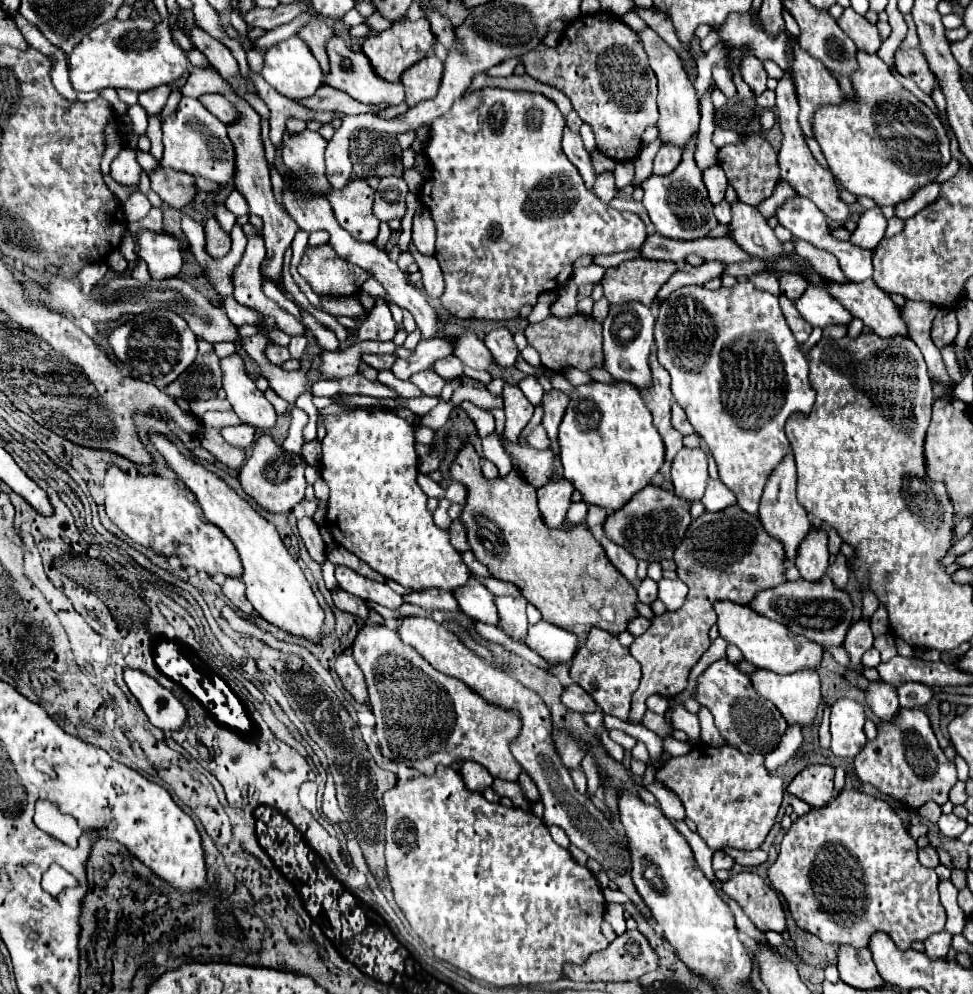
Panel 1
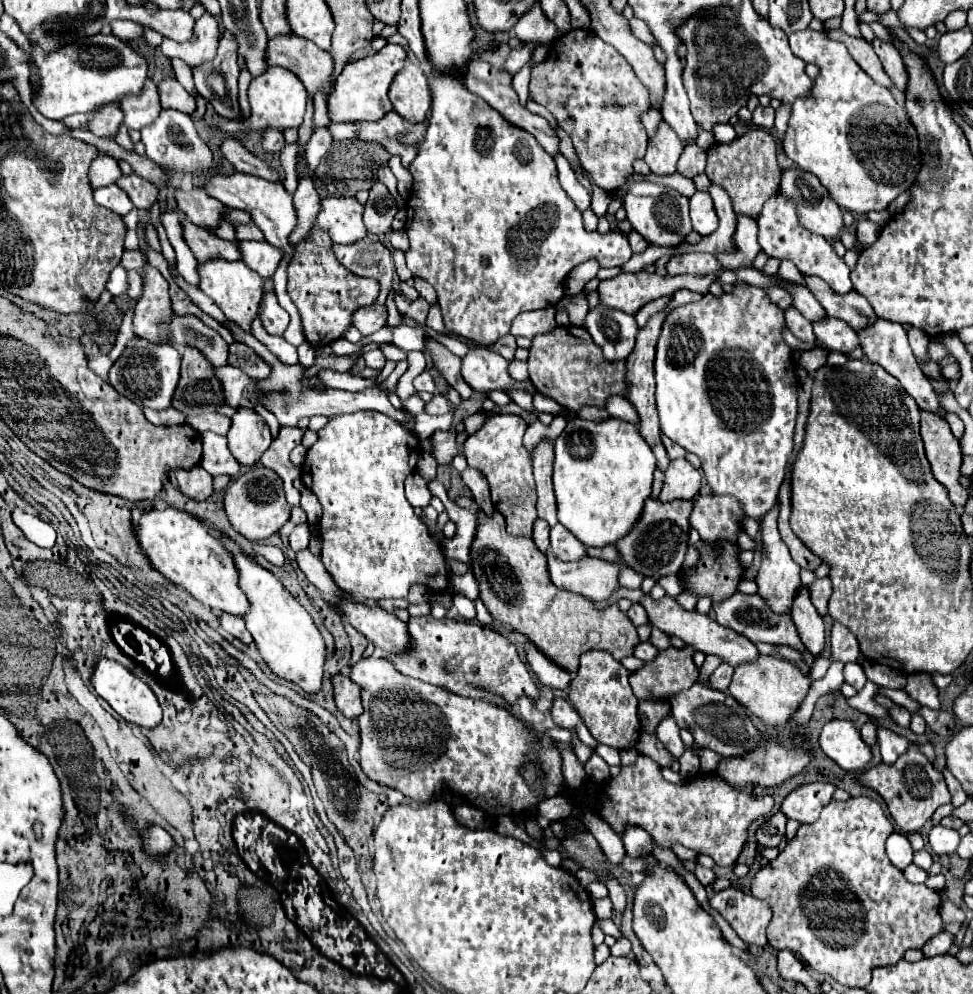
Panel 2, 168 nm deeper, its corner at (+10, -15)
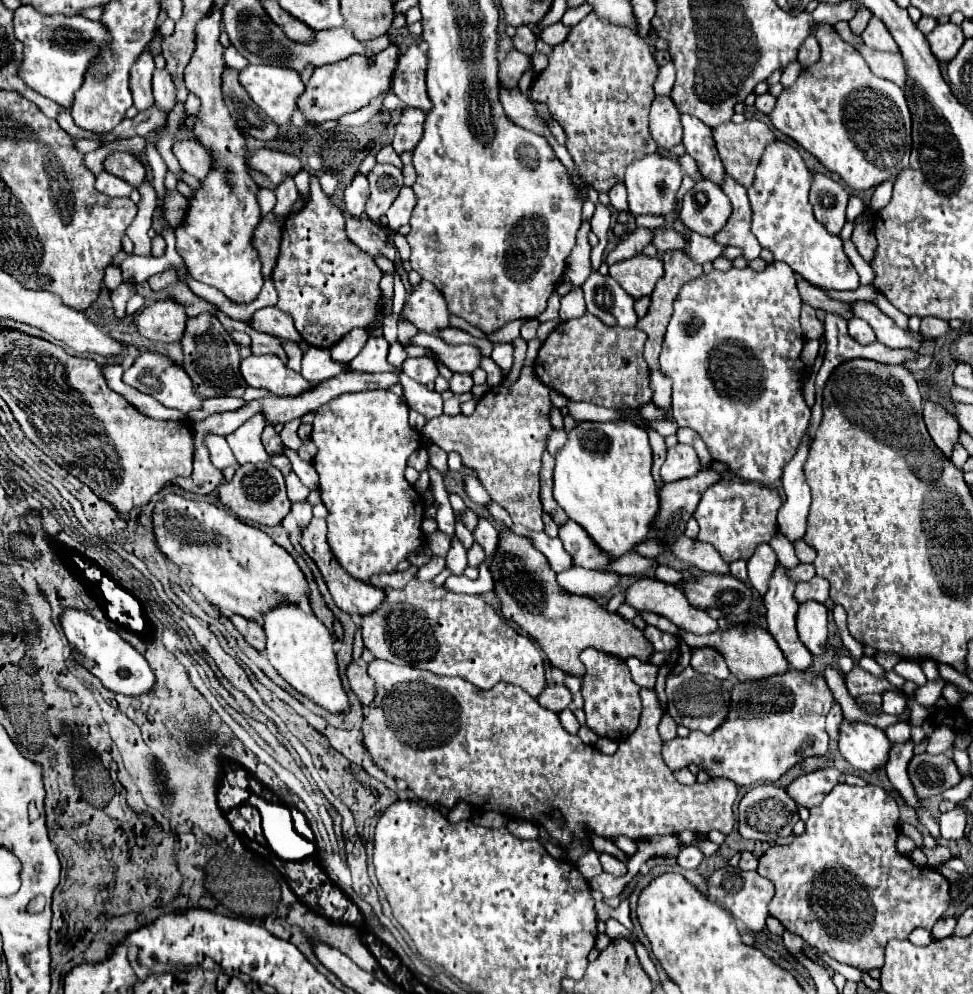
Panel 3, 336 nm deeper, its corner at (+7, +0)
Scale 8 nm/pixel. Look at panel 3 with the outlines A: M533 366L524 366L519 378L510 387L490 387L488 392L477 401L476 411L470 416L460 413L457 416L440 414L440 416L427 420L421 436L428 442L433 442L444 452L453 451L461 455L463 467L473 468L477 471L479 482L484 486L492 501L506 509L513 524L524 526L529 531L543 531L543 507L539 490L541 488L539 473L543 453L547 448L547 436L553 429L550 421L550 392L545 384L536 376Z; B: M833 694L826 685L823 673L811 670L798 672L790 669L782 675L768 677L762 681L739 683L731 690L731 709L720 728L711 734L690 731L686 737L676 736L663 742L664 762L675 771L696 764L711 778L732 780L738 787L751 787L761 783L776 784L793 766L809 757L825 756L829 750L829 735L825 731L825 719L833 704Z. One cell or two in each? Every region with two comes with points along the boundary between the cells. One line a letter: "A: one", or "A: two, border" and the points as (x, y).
A: one
B: one

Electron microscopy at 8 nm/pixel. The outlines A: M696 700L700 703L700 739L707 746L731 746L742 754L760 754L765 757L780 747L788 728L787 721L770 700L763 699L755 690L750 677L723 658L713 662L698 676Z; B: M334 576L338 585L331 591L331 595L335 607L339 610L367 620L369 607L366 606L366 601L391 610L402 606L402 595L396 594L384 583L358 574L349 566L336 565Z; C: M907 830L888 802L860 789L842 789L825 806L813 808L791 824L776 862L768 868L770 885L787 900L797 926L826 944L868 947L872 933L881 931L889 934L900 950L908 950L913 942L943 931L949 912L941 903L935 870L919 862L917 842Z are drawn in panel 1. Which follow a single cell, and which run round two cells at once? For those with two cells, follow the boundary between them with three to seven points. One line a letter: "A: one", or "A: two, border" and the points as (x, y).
A: two, border (700, 705), (704, 705), (709, 710), (718, 733), (727, 744)
B: two, border (338, 584), (351, 593), (365, 601)
C: one

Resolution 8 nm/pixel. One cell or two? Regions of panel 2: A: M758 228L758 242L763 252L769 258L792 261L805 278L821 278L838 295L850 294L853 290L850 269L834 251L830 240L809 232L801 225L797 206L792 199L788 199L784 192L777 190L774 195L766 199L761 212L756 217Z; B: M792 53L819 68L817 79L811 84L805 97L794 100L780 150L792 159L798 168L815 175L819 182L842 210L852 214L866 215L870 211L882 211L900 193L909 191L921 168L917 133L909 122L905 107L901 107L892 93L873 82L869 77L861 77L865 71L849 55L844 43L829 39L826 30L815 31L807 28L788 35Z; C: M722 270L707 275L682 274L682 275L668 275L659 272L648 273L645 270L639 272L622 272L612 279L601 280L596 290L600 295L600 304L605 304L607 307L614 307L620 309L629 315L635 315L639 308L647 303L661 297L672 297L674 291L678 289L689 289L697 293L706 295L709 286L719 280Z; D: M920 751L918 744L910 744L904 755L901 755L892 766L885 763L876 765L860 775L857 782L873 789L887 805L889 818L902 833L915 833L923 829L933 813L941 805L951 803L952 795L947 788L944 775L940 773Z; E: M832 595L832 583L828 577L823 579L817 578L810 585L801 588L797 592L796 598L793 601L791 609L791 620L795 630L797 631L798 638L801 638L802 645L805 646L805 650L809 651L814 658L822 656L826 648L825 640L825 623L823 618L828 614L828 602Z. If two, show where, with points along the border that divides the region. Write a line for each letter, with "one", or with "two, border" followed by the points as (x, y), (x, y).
A: one
B: one
C: one
D: one
E: two, border (805, 587), (810, 602), (822, 616)

